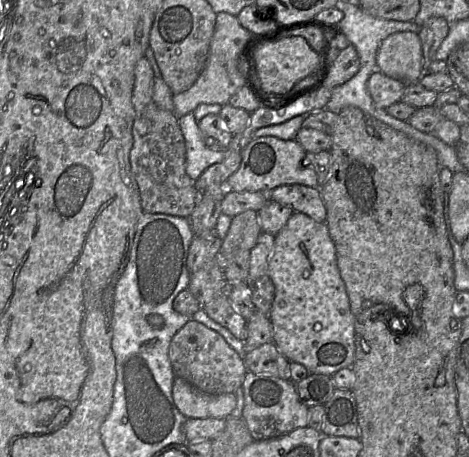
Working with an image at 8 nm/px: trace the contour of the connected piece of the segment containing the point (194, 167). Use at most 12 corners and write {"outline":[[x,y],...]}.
{"outline":[[193,112],[179,117],[186,173],[196,181],[225,158],[205,144]]}

